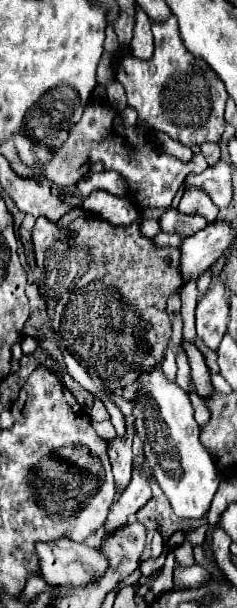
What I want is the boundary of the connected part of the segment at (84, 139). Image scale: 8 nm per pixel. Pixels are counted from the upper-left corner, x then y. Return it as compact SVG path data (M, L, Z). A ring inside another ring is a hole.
M88 103L82 119L70 129L66 143L63 143L62 147L52 149L53 158L43 169L48 179L58 185L75 185L88 174L93 163L101 161L105 170L124 173L130 193L143 209L167 209L171 207L174 193L182 187L184 177L188 173L202 173L208 167L202 153L198 153L190 163L182 163L180 159L162 153L158 147L154 147L150 137L138 135L134 127L124 127L118 113L112 115L112 123L104 123L102 113L108 113L108 111L102 111L102 103L96 103L96 105Z

